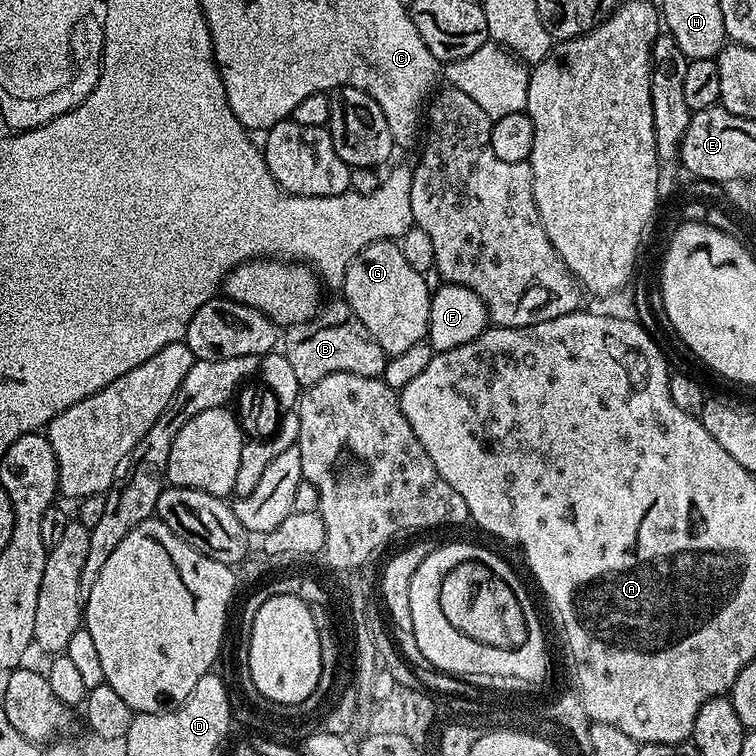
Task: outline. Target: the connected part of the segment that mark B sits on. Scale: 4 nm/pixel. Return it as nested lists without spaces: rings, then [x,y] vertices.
[[[336,298],[323,305],[320,311],[307,324],[298,324],[287,329],[282,336],[282,351],[290,362],[295,376],[301,386],[314,382],[322,382],[330,374],[358,374],[359,376],[383,377],[384,367],[390,364],[382,346],[374,342],[374,334],[366,330],[362,322],[350,310],[350,306],[343,299]]]

